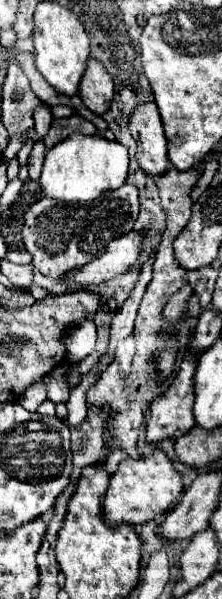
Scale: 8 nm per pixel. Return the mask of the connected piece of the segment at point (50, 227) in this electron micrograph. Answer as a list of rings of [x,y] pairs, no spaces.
[[[131,183],[91,203],[65,205],[65,201],[61,199],[43,197],[41,201],[33,203],[25,213],[23,243],[25,249],[33,255],[33,267],[37,271],[41,271],[47,277],[61,279],[65,277],[65,273],[81,269],[81,265],[99,257],[111,239],[133,231],[137,213],[139,213],[139,189]]]

